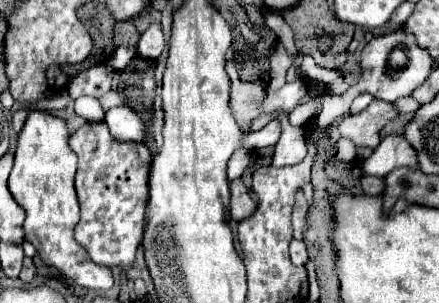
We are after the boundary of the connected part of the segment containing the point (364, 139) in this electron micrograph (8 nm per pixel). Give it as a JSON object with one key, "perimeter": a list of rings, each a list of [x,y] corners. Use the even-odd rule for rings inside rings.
{"perimeter":[[[373,99],[371,105],[357,113],[350,115],[347,113],[345,119],[339,121],[339,131],[343,137],[349,137],[355,141],[355,145],[367,145],[371,149],[375,149],[381,141],[379,131],[383,129],[383,125],[389,119],[399,117],[399,111],[395,107],[395,103],[387,103],[387,101],[379,101]]]}

